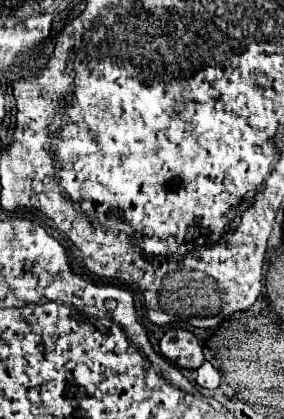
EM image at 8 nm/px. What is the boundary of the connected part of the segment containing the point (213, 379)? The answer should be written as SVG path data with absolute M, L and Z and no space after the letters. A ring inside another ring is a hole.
M205 362L205 364L201 364L201 368L197 368L197 384L201 388L213 390L221 384L221 374L209 362Z

